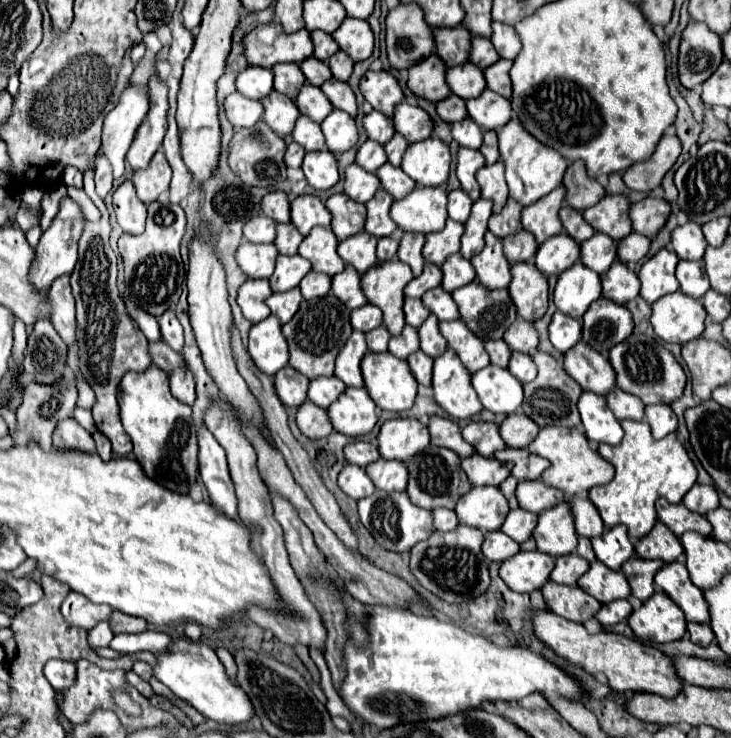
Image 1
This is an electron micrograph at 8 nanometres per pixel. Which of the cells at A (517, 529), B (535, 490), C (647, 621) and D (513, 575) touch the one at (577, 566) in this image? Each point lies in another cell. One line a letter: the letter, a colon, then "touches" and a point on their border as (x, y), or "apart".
A: apart
B: apart
C: apart
D: touches (552, 569)

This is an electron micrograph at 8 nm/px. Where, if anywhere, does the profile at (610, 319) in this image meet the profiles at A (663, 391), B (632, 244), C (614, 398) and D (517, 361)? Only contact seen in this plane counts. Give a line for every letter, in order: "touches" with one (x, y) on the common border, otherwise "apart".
A: touches (619, 342)
B: apart
C: apart
D: apart

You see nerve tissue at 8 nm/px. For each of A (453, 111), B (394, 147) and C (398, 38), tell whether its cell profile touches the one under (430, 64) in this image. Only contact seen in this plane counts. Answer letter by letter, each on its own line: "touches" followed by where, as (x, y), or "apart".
A: touches (443, 98)
B: apart
C: touches (421, 60)

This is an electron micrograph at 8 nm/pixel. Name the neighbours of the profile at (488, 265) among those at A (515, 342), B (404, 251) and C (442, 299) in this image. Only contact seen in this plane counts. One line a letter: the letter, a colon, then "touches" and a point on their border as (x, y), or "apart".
A: apart
B: apart
C: apart

